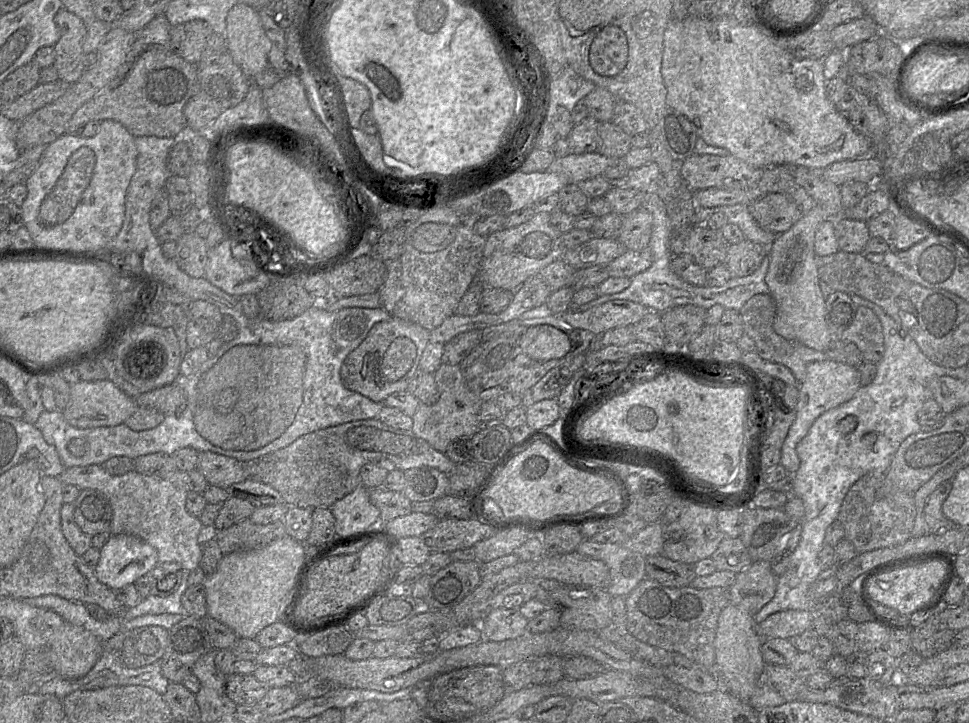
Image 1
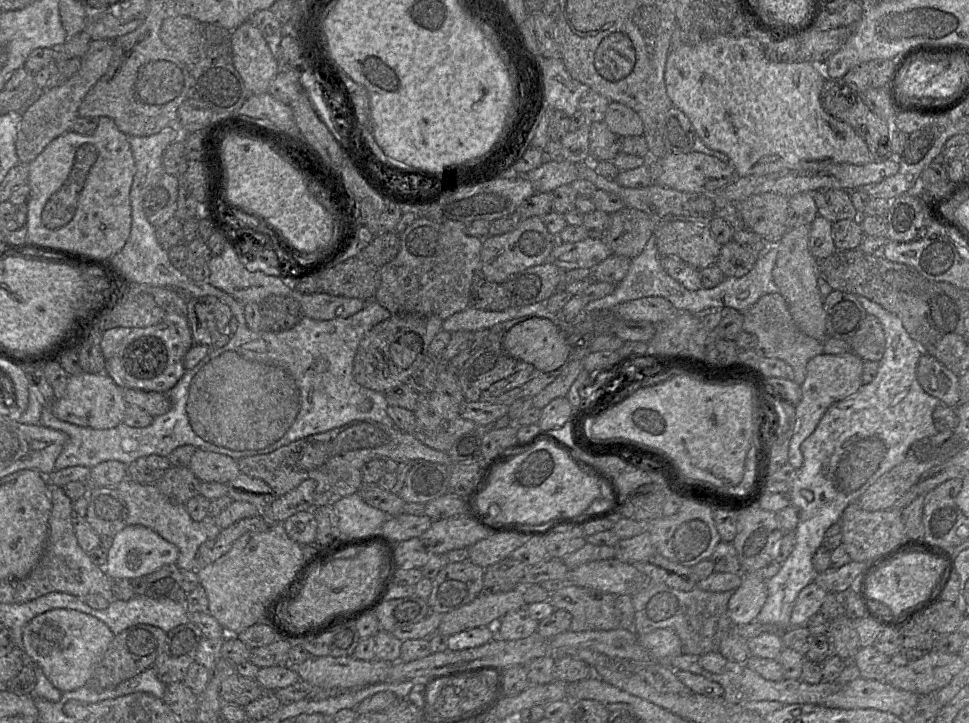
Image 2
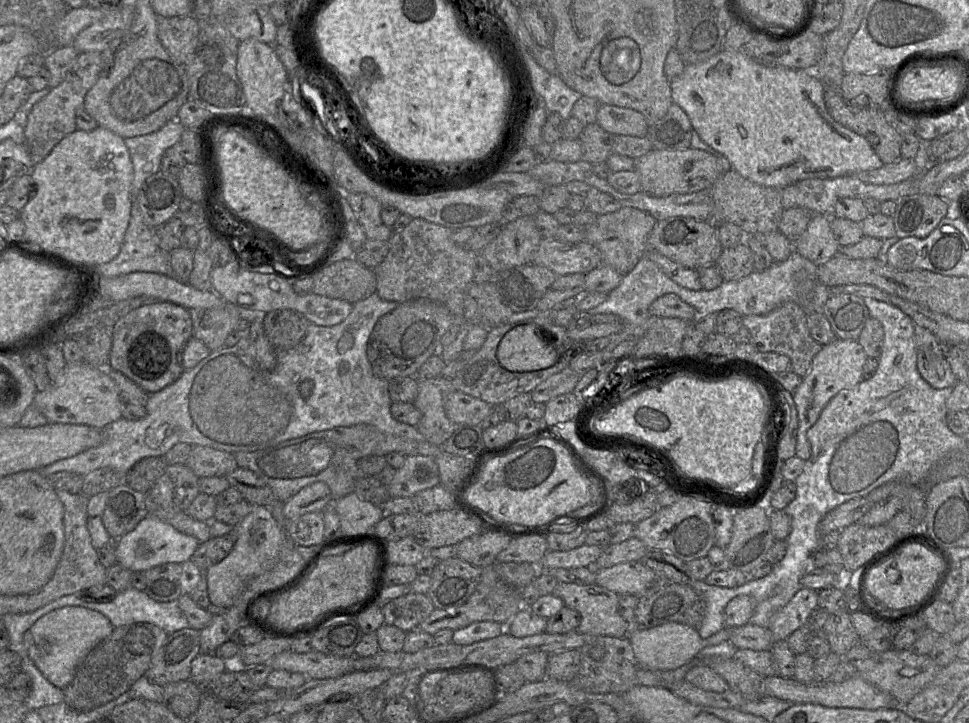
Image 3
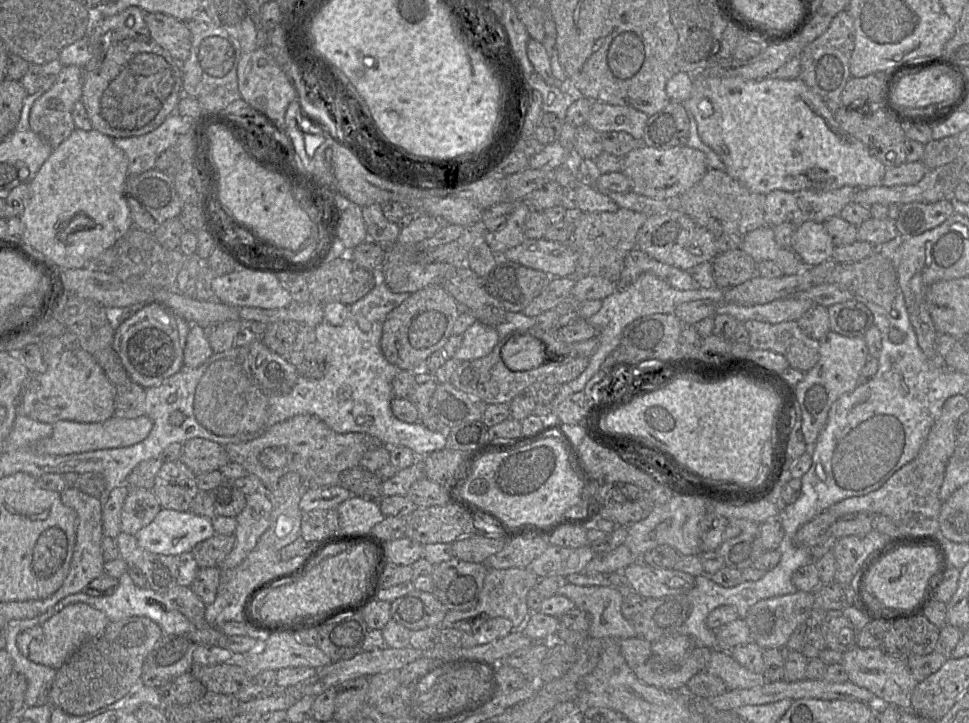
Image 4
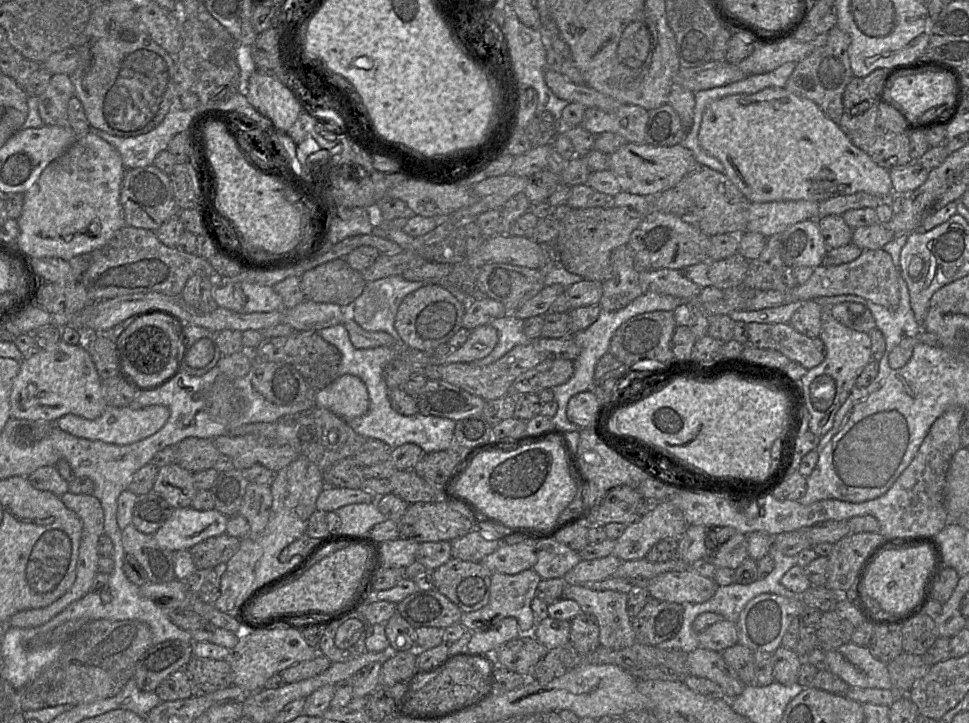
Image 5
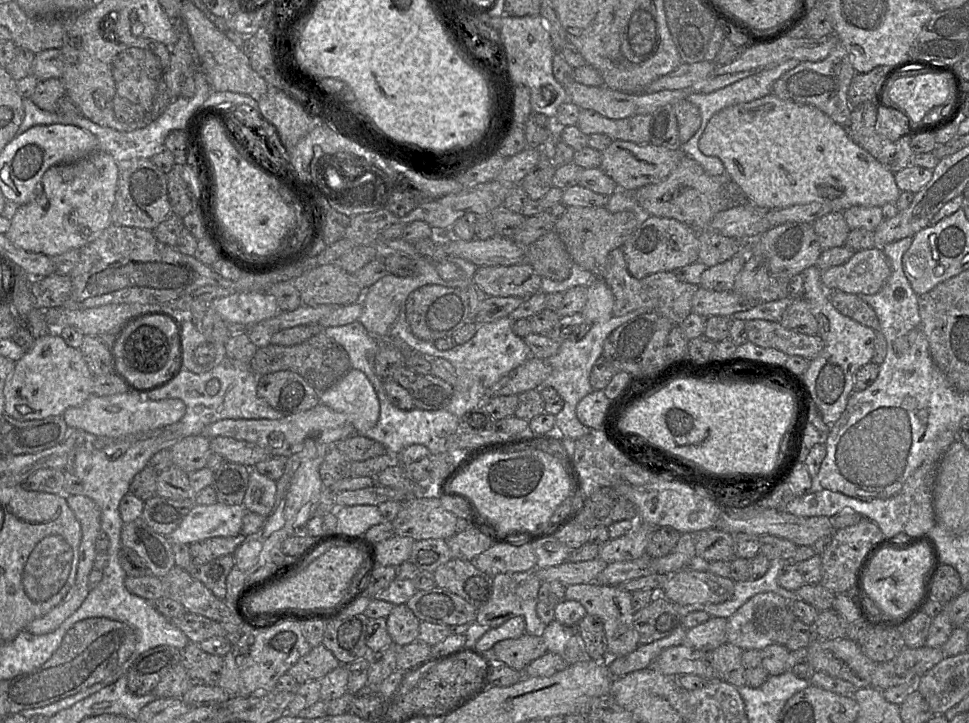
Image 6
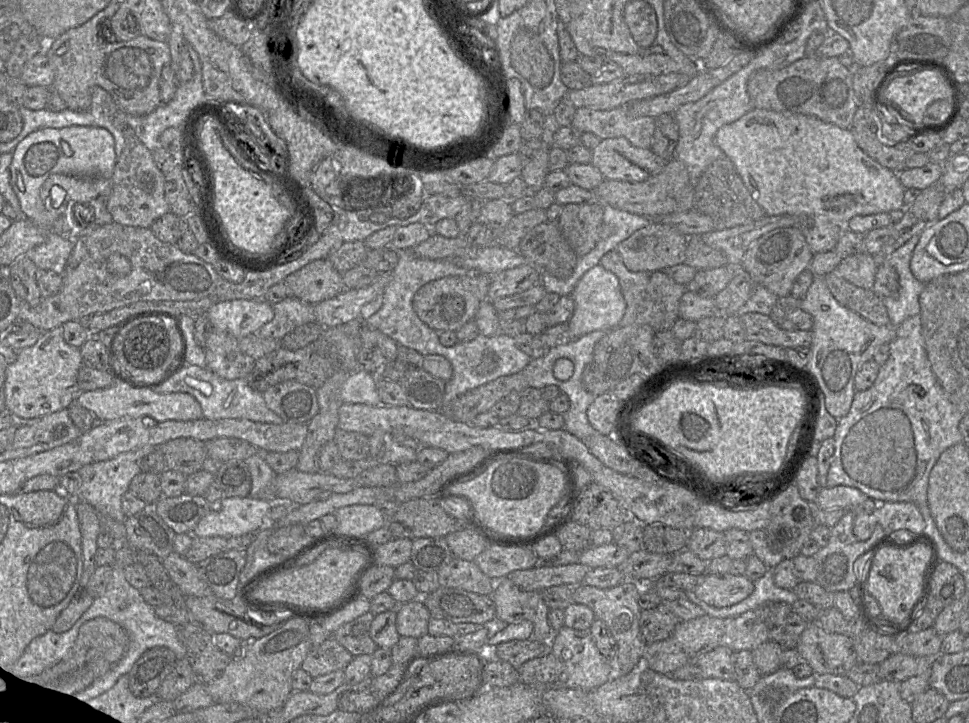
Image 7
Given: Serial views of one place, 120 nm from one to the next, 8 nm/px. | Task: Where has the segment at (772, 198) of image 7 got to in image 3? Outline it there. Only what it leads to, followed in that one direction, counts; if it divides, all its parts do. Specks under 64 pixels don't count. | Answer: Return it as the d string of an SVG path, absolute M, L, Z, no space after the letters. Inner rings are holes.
M722 50L703 62L685 64L683 72L676 78L670 79L670 85L673 103L684 110L691 121L693 130L699 134L702 141L724 155L729 160L732 169L752 183L783 189L805 179L835 178L846 174L877 169L884 165L865 137L836 122L829 114L825 104L825 84L813 70L791 69L780 65L763 65L757 63L742 51Z

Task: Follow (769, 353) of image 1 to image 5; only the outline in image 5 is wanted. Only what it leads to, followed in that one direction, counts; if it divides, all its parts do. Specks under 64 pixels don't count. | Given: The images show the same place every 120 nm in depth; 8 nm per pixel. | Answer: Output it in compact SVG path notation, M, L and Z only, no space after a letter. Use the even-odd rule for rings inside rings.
M789 323L746 324L751 346L776 350L807 370L818 366L825 358L825 345L819 337L807 337Z

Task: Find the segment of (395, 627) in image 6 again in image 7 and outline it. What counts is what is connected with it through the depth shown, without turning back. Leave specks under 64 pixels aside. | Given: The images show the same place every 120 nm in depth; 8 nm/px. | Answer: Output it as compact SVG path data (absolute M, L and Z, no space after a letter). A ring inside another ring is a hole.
M421 598L399 604L395 612L395 625L400 637L418 639L427 633L430 613Z

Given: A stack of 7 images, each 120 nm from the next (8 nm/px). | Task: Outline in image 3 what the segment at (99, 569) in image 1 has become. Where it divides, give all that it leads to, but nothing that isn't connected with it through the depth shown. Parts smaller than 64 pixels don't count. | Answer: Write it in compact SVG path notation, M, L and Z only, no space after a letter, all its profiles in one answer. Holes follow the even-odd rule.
M147 516L129 533L115 542L116 563L130 572L144 572L160 564L182 564L191 557L200 543L196 538L177 531L158 517Z

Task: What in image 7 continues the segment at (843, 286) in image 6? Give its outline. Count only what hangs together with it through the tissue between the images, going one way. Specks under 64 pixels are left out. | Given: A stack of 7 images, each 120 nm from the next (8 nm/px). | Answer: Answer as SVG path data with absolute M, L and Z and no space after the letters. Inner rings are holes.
M864 252L843 258L835 272L857 287L872 290L878 267L874 257Z

